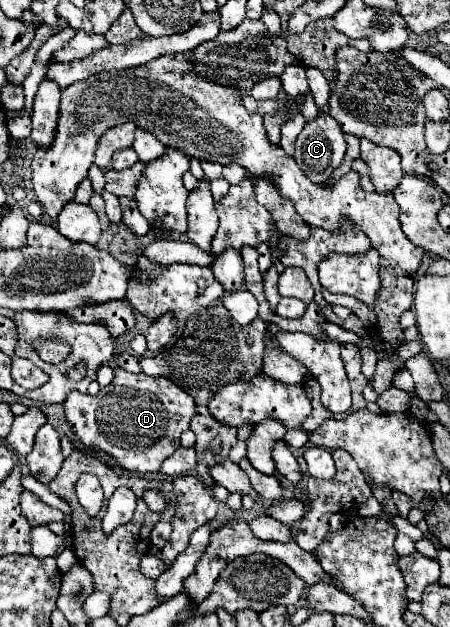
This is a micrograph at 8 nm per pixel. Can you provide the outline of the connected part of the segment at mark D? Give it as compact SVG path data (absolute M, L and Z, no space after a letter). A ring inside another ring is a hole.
M122 368L114 370L114 380L100 388L98 396L80 394L74 390L64 402L64 414L72 428L72 438L92 450L100 450L112 456L118 466L130 474L158 472L162 462L180 446L180 434L190 428L194 412L194 400L190 400L190 396L186 396L186 392L182 392L182 388L178 388L174 382L166 378L150 378L146 374L132 374Z

